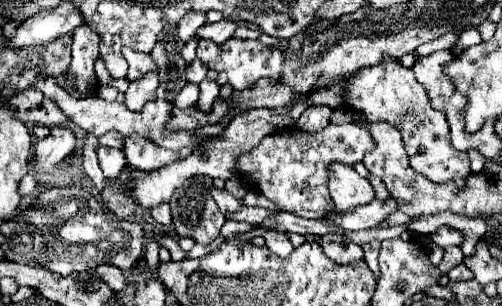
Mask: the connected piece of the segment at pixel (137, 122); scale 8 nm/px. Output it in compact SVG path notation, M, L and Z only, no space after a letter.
M45 78L45 80L41 80L41 82L37 84L37 88L45 94L45 98L51 98L51 100L63 110L63 114L67 114L67 118L69 118L73 124L77 124L77 126L83 128L85 132L95 134L97 138L103 136L103 134L109 132L109 130L117 130L117 132L121 132L123 136L139 134L139 136L143 136L143 138L151 138L155 144L163 146L163 148L173 148L173 150L181 150L183 146L195 148L195 146L199 146L199 142L203 142L203 138L205 138L205 136L189 136L189 134L183 134L183 132L179 132L179 134L175 134L175 136L169 136L169 138L163 136L163 124L169 120L169 114L171 114L169 110L173 108L173 104L167 102L167 100L153 100L153 102L147 102L145 108L143 108L143 112L131 112L131 110L127 110L125 104L107 102L107 100L101 100L101 98L77 100L77 98L73 98L67 90L63 90L63 88L55 82L55 78Z

